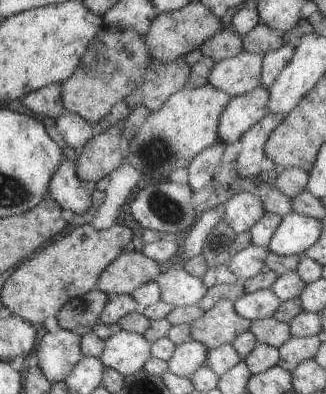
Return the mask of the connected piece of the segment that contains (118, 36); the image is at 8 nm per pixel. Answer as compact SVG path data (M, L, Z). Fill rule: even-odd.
M102 24L99 34L87 44L87 50L79 60L75 72L60 82L63 109L77 114L92 125L99 122L117 101L121 102L131 94L141 84L143 73L151 61L143 36L144 34L137 34L131 28L123 30L113 24Z

